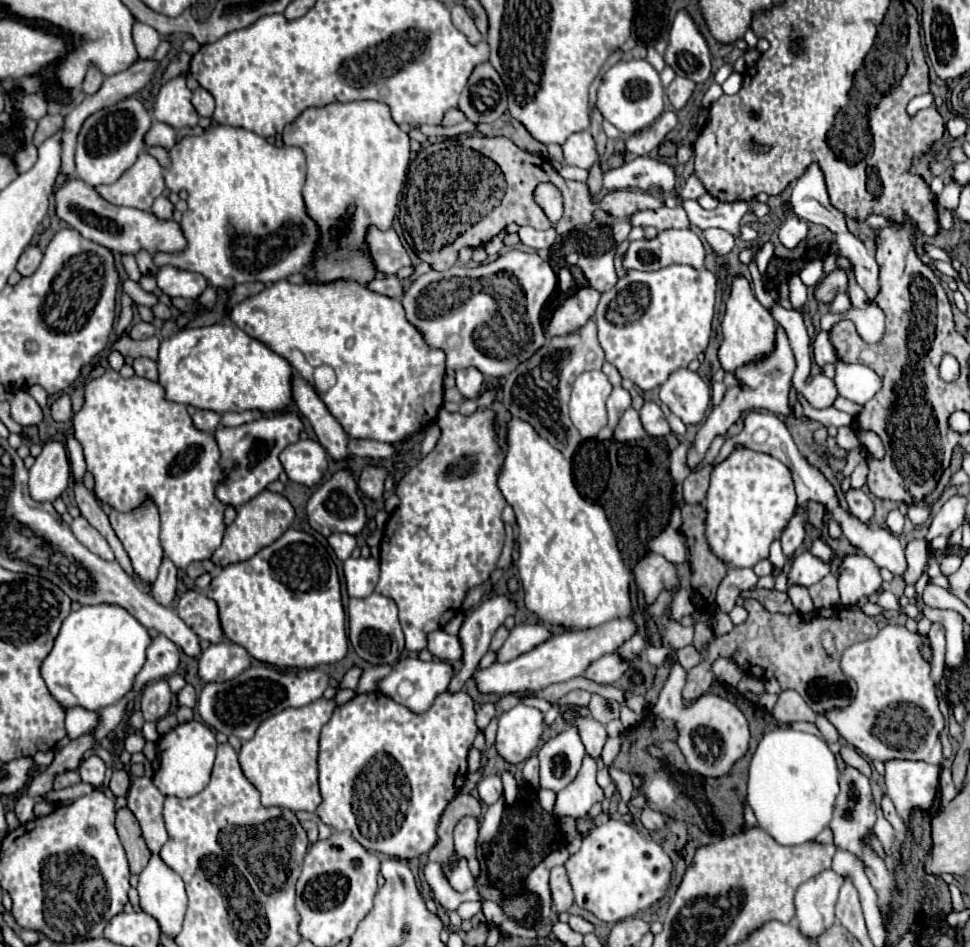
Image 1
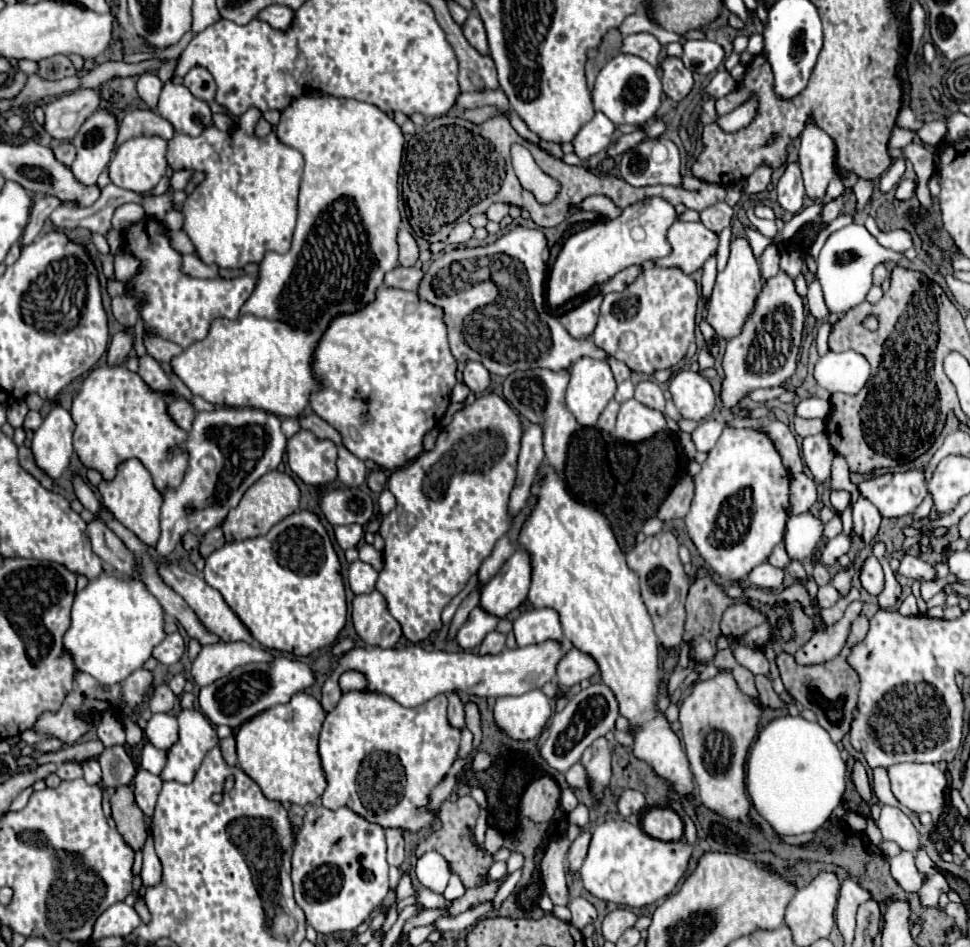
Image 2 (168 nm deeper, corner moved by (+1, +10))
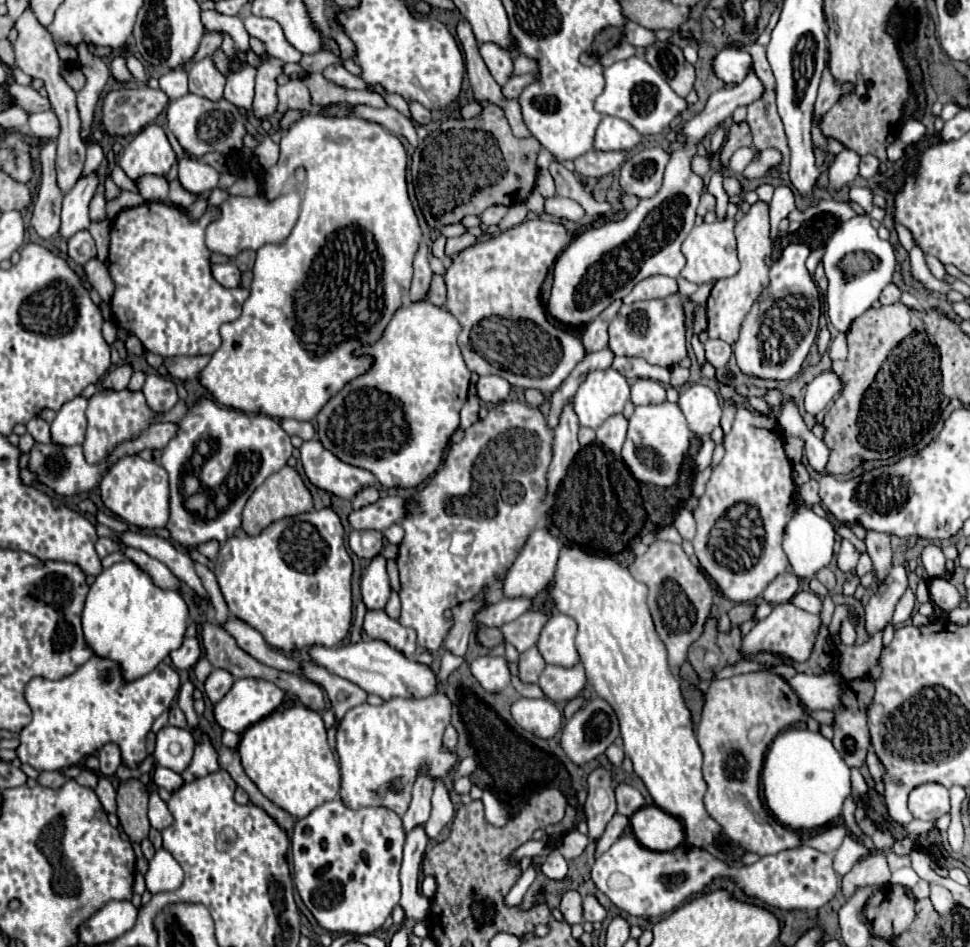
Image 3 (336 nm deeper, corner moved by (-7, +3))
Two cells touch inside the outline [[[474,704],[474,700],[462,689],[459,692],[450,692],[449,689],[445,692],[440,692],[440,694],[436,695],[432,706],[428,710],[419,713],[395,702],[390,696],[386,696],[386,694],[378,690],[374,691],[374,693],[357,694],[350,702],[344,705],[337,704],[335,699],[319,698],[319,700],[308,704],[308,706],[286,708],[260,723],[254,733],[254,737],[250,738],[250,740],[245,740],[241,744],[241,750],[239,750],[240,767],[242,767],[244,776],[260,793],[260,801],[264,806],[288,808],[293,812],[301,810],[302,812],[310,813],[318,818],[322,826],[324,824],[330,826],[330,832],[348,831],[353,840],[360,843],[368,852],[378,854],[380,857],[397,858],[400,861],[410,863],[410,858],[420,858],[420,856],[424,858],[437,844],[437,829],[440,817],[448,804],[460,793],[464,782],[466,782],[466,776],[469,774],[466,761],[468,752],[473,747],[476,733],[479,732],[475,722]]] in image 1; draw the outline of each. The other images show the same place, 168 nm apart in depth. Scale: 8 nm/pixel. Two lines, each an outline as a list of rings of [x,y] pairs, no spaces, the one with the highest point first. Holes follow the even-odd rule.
[[[447,689],[445,692],[440,692],[436,695],[432,706],[424,712],[414,712],[411,708],[403,706],[390,696],[386,696],[383,692],[374,691],[364,694],[357,694],[344,705],[339,705],[332,713],[329,722],[322,727],[319,743],[318,770],[319,770],[319,789],[321,794],[321,802],[316,808],[314,816],[318,818],[320,824],[330,826],[330,832],[347,832],[351,834],[353,840],[360,843],[368,852],[378,854],[380,857],[397,858],[400,861],[410,863],[410,858],[424,858],[437,844],[438,823],[440,817],[446,807],[456,795],[462,790],[466,776],[468,776],[467,757],[470,748],[473,746],[474,738],[478,731],[478,726],[475,722],[474,700],[462,689],[459,692],[450,692]]]
[[[319,698],[316,702],[301,708],[286,708],[282,712],[269,716],[260,723],[254,737],[245,740],[239,750],[242,773],[260,793],[260,801],[266,807],[288,808],[293,812],[307,812],[314,815],[322,800],[319,789],[318,756],[322,727],[329,722],[332,713],[338,708],[335,699]]]

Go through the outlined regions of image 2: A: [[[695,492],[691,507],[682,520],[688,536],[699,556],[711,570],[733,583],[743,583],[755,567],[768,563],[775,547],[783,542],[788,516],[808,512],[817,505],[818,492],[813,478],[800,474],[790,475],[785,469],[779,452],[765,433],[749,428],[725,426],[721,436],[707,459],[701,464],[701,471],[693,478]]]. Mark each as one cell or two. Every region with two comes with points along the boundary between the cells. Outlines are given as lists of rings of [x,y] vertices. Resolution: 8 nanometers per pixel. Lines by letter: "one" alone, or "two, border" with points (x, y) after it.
A: two, border (791, 476), (789, 478), (788, 490), (790, 512)

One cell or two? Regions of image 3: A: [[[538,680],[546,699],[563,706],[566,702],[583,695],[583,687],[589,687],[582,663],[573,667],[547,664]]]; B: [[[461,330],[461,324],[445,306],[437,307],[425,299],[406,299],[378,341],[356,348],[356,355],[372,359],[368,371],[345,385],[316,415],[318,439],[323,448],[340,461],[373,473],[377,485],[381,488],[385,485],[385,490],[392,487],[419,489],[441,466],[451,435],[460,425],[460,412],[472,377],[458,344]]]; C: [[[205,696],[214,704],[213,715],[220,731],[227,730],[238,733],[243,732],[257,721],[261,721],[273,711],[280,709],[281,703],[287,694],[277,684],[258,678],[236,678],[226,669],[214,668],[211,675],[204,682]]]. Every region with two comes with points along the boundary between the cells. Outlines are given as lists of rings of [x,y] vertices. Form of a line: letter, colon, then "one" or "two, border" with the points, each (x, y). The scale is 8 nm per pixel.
A: one
B: one
C: two, border (235, 677), (230, 687), (214, 704)

